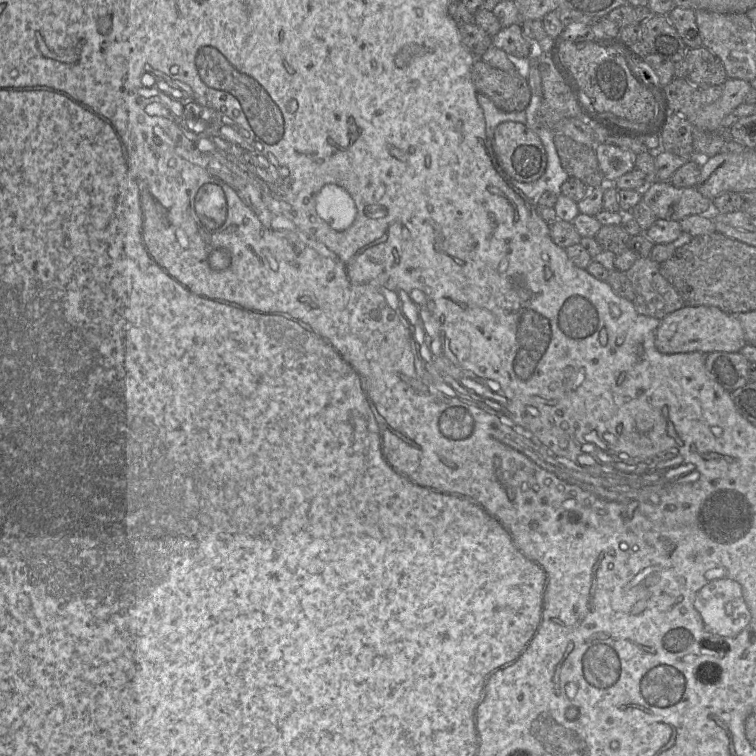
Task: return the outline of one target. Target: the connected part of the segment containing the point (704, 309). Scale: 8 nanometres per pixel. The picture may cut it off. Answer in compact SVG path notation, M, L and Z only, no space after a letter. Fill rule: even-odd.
M684 306L662 320L655 334L655 345L663 354L702 352L739 352L747 344L737 315L715 306Z

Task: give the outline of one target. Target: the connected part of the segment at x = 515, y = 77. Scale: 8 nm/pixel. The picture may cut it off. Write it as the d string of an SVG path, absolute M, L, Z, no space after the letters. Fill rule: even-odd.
M476 59L471 78L477 92L486 95L504 112L525 111L532 100L527 80L517 71L506 72Z

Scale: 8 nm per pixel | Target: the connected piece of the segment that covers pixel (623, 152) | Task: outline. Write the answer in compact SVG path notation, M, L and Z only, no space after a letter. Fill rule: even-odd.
M597 144L594 149L607 184L635 169L637 155L629 150L611 144Z

